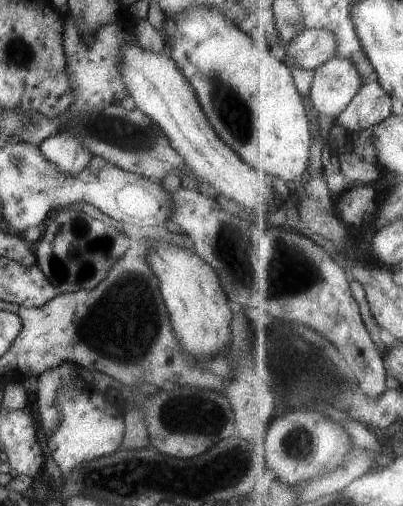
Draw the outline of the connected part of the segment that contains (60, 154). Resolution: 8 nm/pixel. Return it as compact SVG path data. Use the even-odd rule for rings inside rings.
M58 131L52 133L39 145L46 161L56 165L62 173L76 175L89 165L93 155L82 145L82 141L72 131Z

